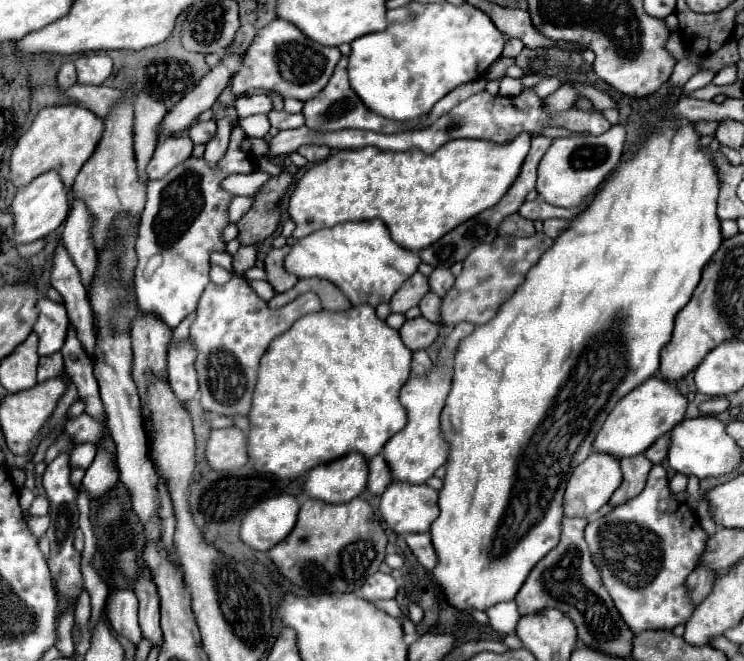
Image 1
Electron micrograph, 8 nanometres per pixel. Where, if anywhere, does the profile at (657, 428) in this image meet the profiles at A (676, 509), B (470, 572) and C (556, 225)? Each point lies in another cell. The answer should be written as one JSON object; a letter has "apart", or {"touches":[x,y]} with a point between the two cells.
{"A":"apart","B":{"touches":[615,405]},"C":"apart"}

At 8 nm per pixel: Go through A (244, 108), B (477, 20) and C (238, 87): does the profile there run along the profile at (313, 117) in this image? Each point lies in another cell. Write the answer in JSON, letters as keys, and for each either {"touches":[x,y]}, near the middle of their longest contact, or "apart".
{"A":"apart","B":{"touches":[362,100]},"C":{"touches":[327,83]}}

